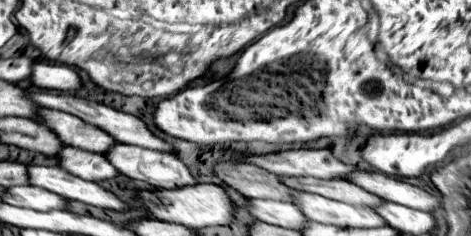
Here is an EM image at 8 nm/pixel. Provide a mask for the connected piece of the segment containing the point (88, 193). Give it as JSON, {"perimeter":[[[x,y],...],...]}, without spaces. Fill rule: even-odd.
{"perimeter":[[[28,165],[28,183],[34,187],[52,191],[56,195],[62,195],[66,199],[76,199],[88,205],[114,209],[114,211],[126,209],[126,205],[114,193],[102,189],[98,183],[74,177],[60,167]]]}

